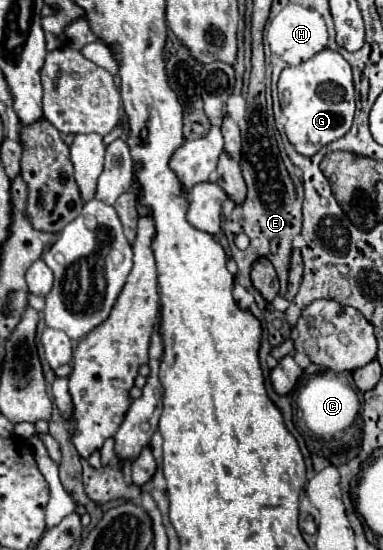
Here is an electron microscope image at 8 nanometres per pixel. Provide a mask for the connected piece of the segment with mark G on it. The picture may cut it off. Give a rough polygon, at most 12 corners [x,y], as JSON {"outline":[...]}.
{"outline":[[323,50],[279,76],[285,134],[313,156],[349,132],[349,62]]}

